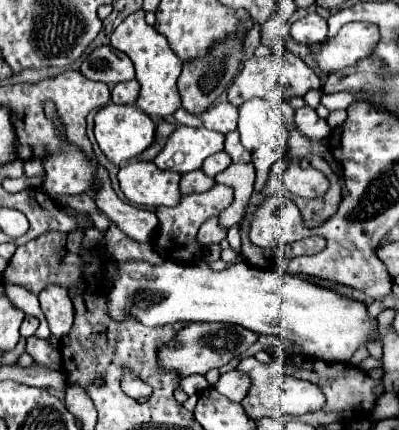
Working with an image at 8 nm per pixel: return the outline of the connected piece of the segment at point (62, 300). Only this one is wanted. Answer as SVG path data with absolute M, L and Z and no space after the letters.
M47 285L39 293L39 303L47 317L51 333L57 339L63 339L65 335L69 335L73 329L75 307L67 295L67 289L59 287L59 285Z

